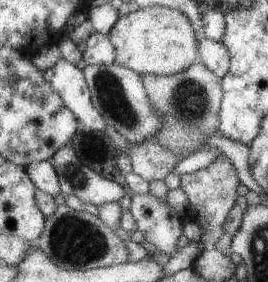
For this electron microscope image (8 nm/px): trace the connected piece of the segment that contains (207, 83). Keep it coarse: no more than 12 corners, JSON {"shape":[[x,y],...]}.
{"shape":[[201,63],[139,75],[180,160],[219,134],[222,89]]}

